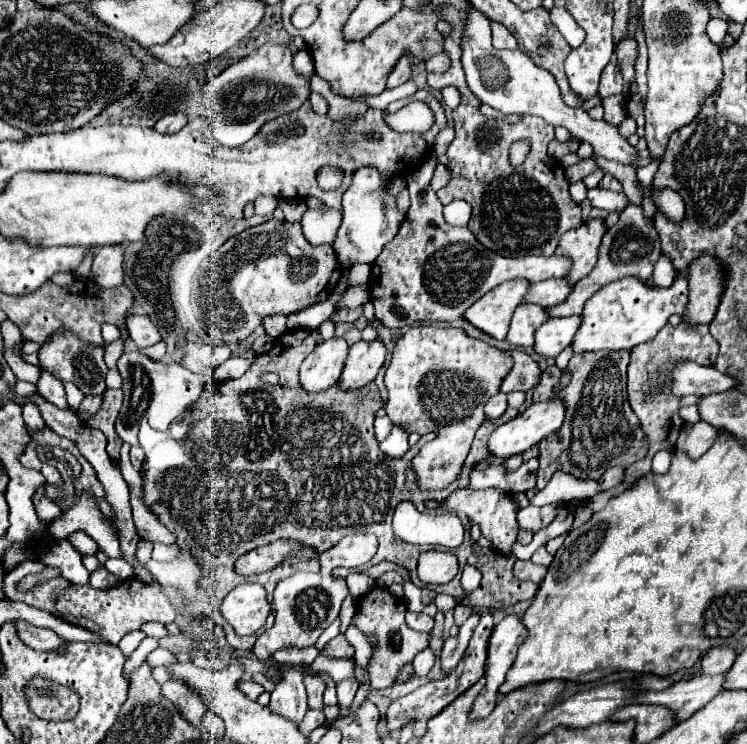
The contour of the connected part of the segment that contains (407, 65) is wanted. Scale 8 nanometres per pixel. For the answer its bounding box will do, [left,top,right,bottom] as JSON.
[387,54,413,88]

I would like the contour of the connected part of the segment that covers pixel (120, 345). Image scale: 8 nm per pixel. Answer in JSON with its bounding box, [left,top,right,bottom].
[105,338,125,370]

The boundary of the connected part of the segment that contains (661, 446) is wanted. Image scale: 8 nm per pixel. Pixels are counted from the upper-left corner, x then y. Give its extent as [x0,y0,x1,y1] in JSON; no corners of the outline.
[625,322,719,482]

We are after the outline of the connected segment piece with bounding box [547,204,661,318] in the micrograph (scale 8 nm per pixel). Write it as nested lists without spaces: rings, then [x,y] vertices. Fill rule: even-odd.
[[[629,204],[623,210],[623,214],[619,216],[619,222],[613,228],[609,228],[609,232],[603,236],[601,246],[599,246],[599,260],[597,260],[595,268],[591,270],[591,274],[573,286],[573,290],[565,302],[561,302],[559,306],[547,308],[549,318],[577,316],[581,312],[581,308],[585,306],[585,300],[589,300],[589,296],[593,296],[593,292],[597,292],[597,288],[603,288],[605,284],[609,284],[613,280],[621,280],[627,276],[647,280],[653,272],[653,264],[657,262],[659,254],[661,254],[661,240],[659,240],[655,226],[651,222],[645,222],[641,206]]]

